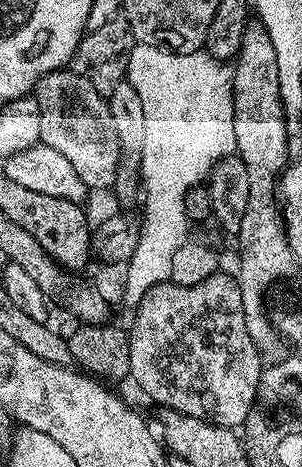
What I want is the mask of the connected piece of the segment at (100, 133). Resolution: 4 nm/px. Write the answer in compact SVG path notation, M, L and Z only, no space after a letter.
M69 68L43 76L36 84L36 94L37 106L41 109L40 141L67 156L90 191L112 187L122 153L107 98L100 95L89 80Z

